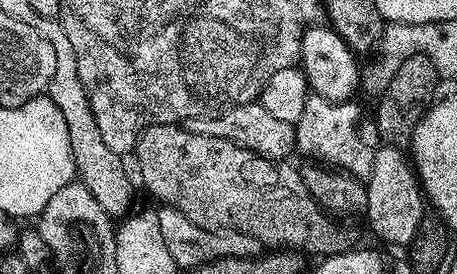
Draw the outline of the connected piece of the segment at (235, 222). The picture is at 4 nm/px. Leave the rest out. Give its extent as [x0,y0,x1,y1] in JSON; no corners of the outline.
[132,124,355,256]

